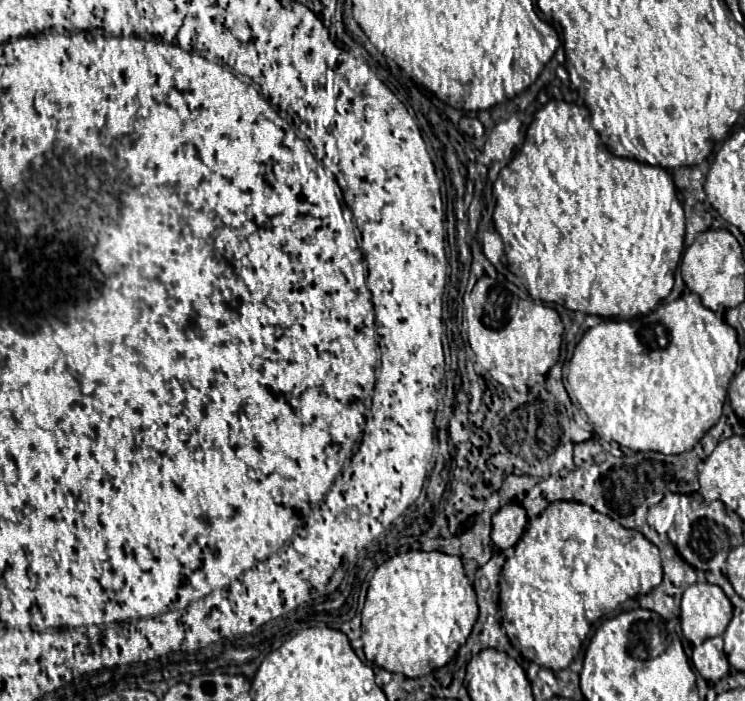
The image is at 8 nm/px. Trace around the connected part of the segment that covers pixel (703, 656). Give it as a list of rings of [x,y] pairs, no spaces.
[[[719,636],[709,638],[703,644],[695,646],[691,654],[691,662],[707,682],[717,682],[729,672],[727,656],[723,650],[723,640]]]

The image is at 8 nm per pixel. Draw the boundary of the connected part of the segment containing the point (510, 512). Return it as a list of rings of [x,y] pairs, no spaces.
[[[513,504],[501,508],[497,514],[493,514],[493,532],[491,532],[493,544],[499,550],[511,548],[523,534],[525,522],[527,522],[527,514],[523,508]]]

